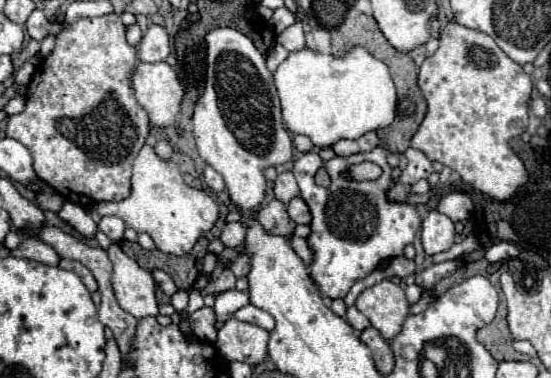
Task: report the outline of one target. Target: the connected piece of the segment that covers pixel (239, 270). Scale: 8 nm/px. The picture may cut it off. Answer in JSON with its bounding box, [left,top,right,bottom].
[232,255,250,277]

